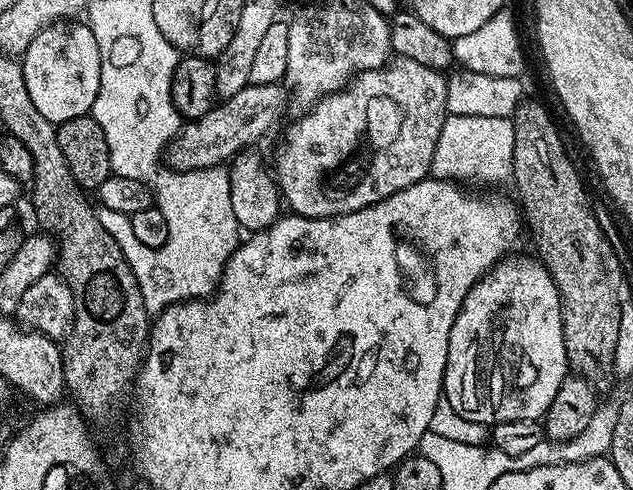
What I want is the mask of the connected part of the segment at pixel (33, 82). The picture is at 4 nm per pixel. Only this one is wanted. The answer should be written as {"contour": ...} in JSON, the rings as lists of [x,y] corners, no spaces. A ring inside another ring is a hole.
{"contour":[[[55,22],[41,28],[22,53],[20,63],[28,95],[48,122],[57,126],[93,109],[100,90],[100,46],[96,46],[96,34],[89,23]]]}

